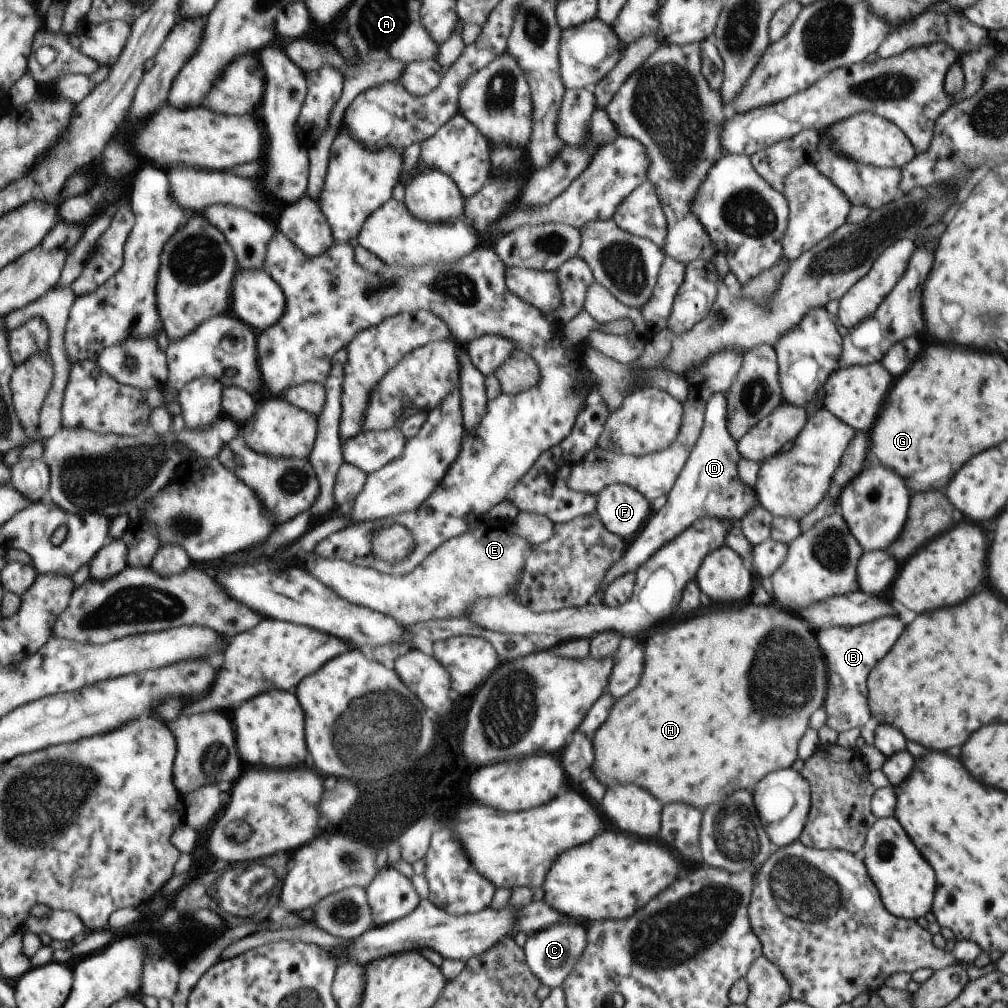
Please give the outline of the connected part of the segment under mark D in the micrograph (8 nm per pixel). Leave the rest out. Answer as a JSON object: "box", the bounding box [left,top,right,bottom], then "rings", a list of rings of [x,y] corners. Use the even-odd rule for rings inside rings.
{"box":[602,392,760,590],"rings":[[[716,392],[706,403],[704,426],[700,430],[698,442],[690,451],[690,458],[684,464],[684,470],[680,472],[672,490],[667,494],[666,504],[657,511],[652,511],[642,530],[627,545],[626,552],[608,566],[606,582],[602,590],[608,588],[606,586],[608,582],[614,582],[626,572],[634,572],[656,550],[660,552],[660,548],[668,546],[668,542],[672,542],[674,536],[686,530],[700,516],[714,516],[716,520],[720,518],[720,520],[740,524],[742,518],[746,518],[756,506],[760,506],[756,490],[744,484],[738,476],[737,464],[744,458],[740,456],[738,446],[736,446],[737,442],[728,430],[728,403],[725,394]]]}

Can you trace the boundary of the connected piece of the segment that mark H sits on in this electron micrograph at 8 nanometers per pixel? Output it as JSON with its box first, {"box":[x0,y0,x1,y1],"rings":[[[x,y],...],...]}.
{"box":[591,601,828,810],"rings":[[[774,601],[768,606],[744,604],[740,608],[706,612],[706,614],[698,614],[690,620],[678,622],[668,630],[656,632],[646,642],[646,648],[644,648],[644,672],[642,672],[640,684],[634,688],[632,694],[626,694],[620,700],[616,700],[606,722],[594,734],[592,740],[594,760],[591,767],[594,777],[606,786],[620,784],[620,782],[632,782],[632,784],[638,784],[638,786],[650,790],[660,802],[686,802],[686,804],[692,804],[702,810],[708,804],[726,798],[734,790],[740,790],[740,788],[744,790],[746,786],[748,786],[746,790],[751,790],[755,784],[758,784],[764,776],[771,772],[790,768],[798,758],[797,748],[804,733],[808,730],[810,716],[825,701],[828,684],[827,666],[815,637],[816,628],[812,627],[810,630],[812,625],[808,621],[795,613],[792,614],[788,610],[778,608],[776,604],[778,603]]]}

